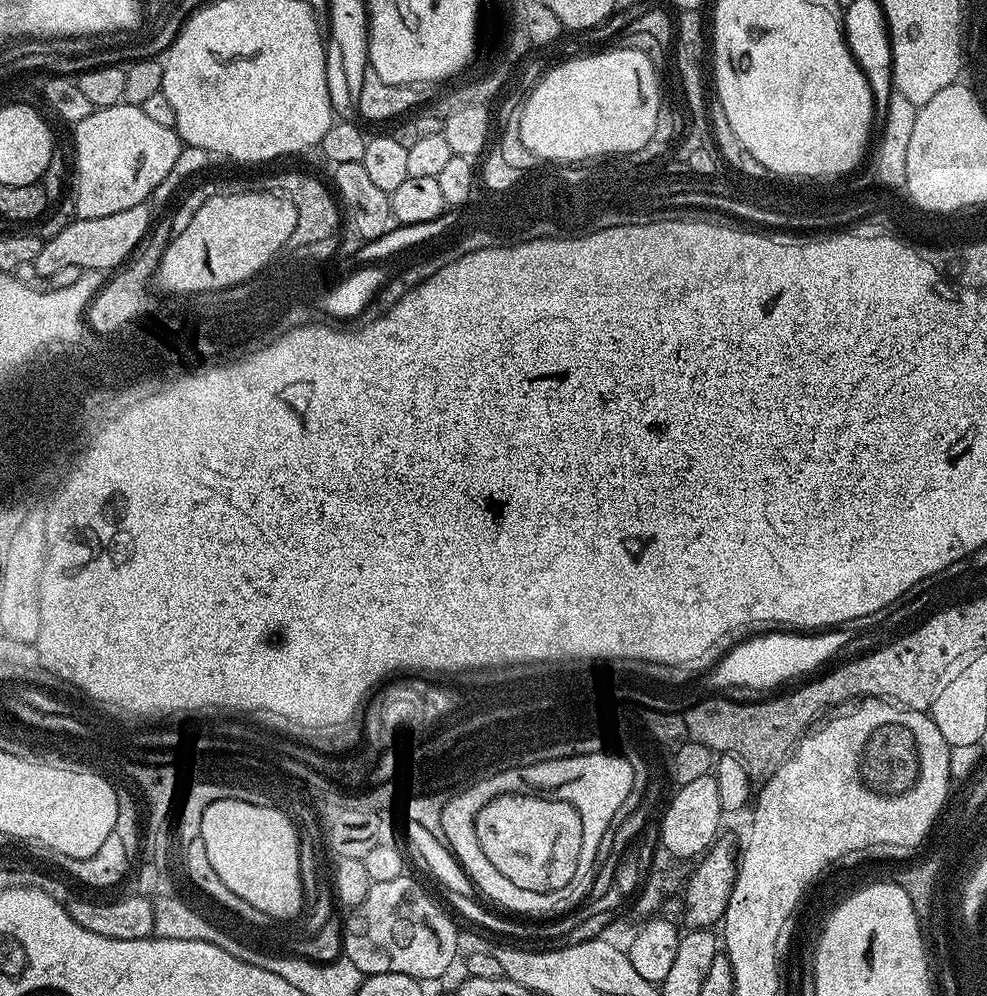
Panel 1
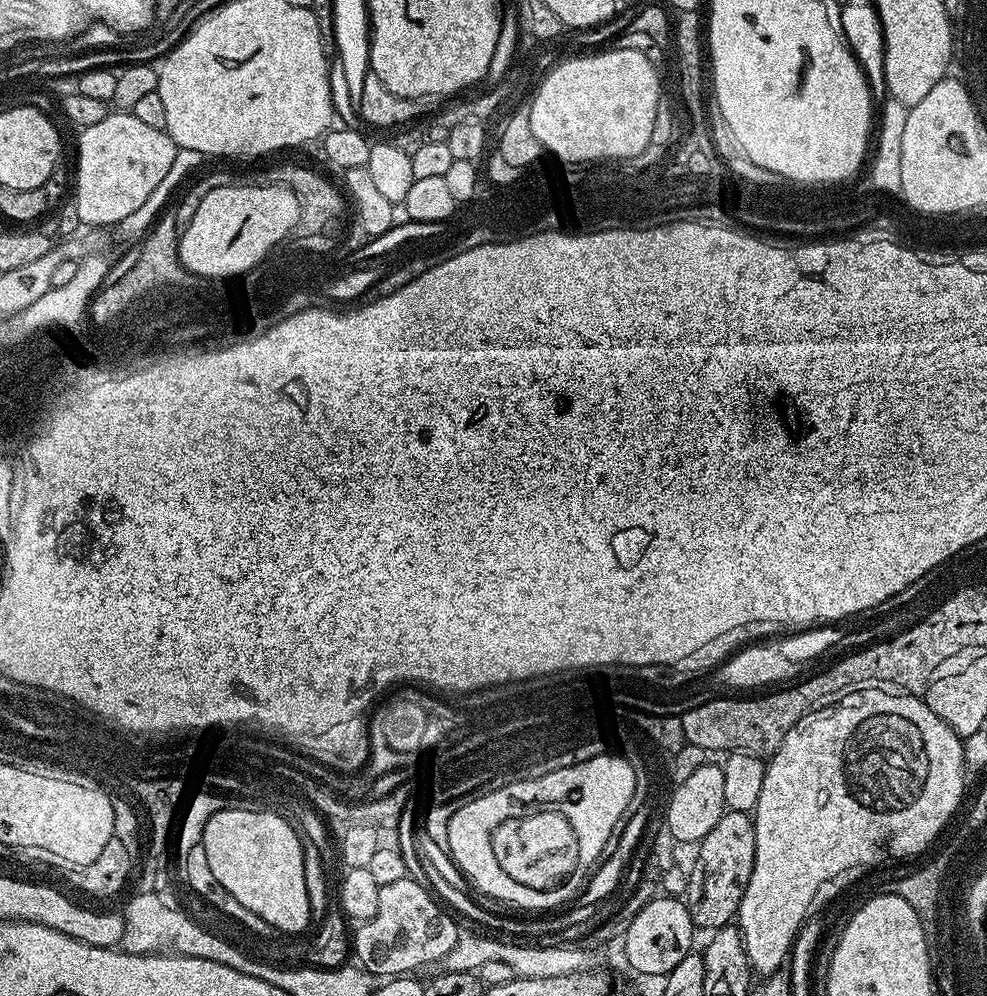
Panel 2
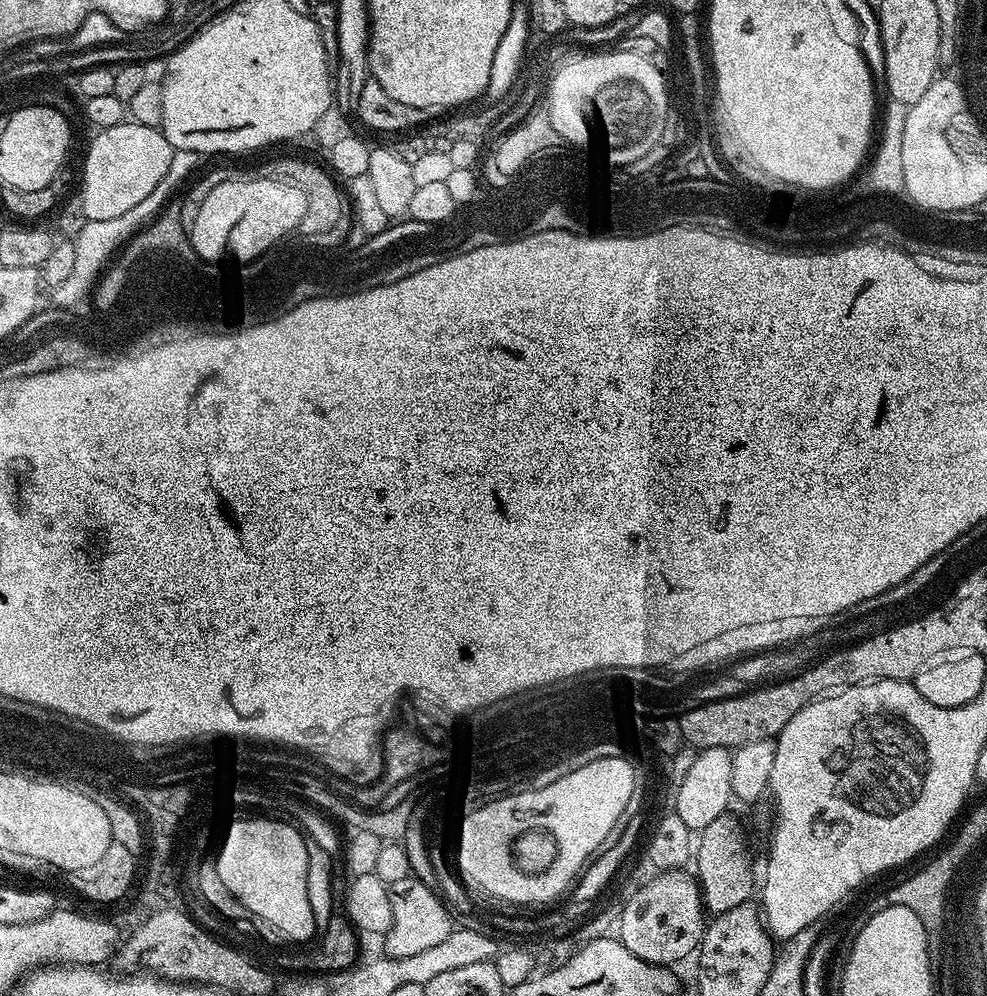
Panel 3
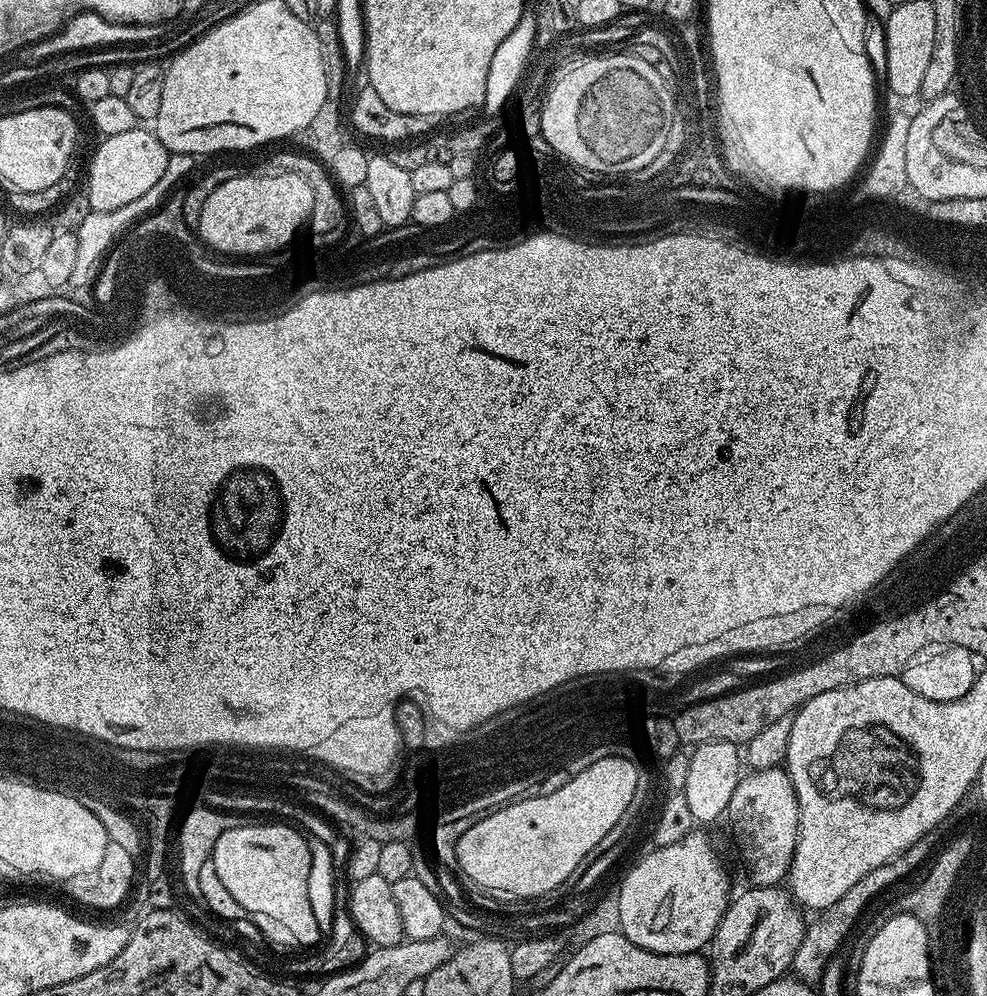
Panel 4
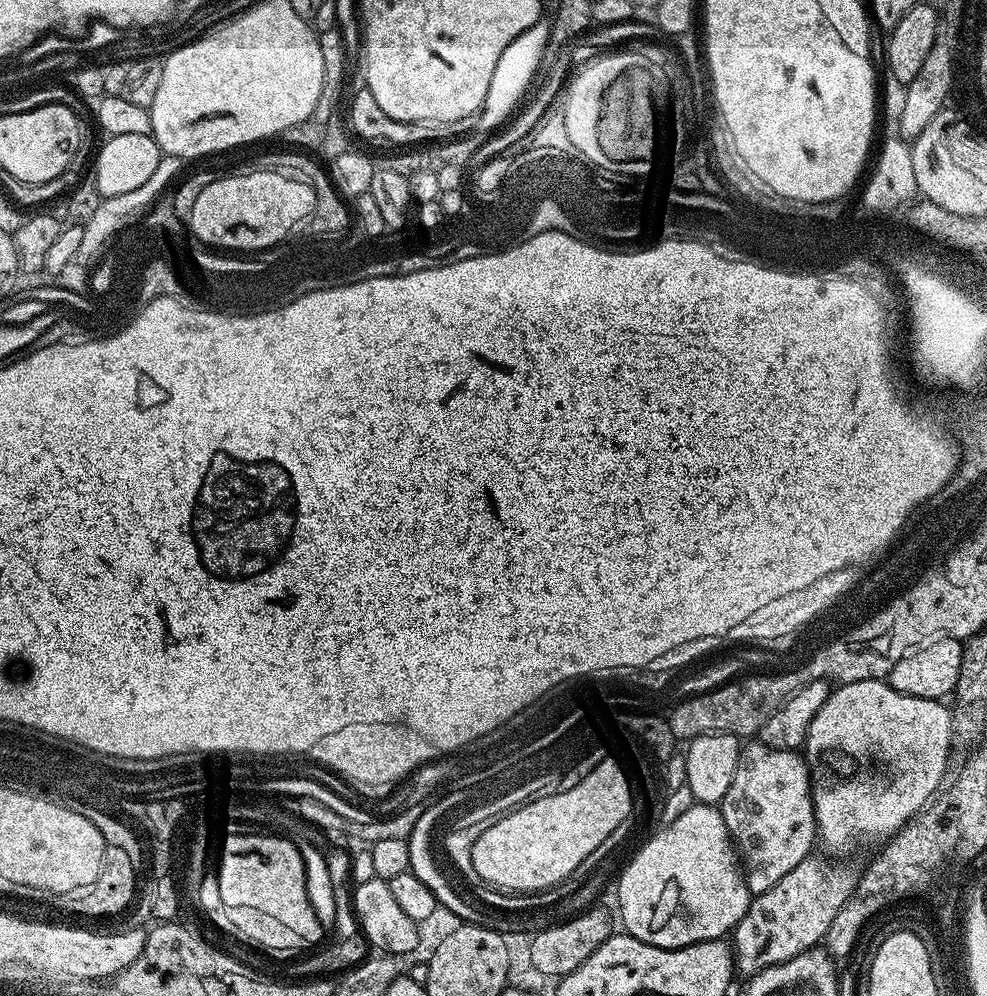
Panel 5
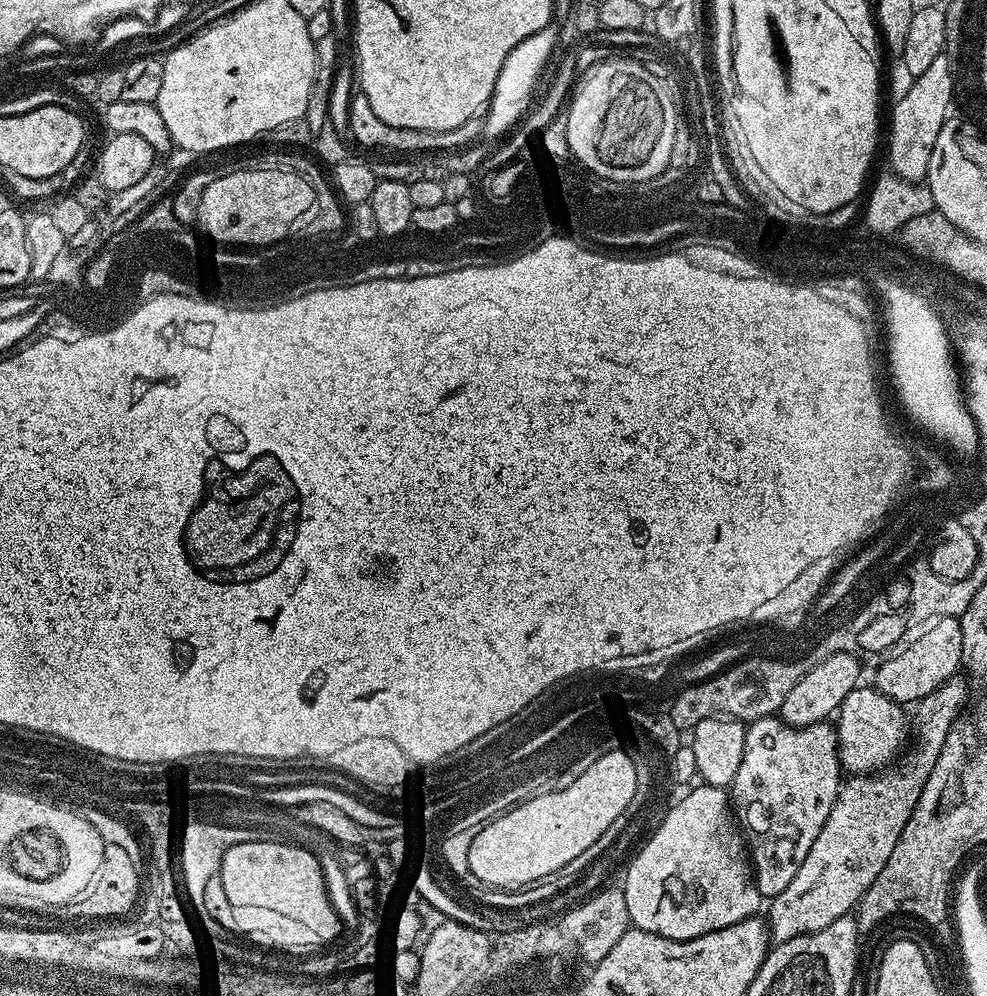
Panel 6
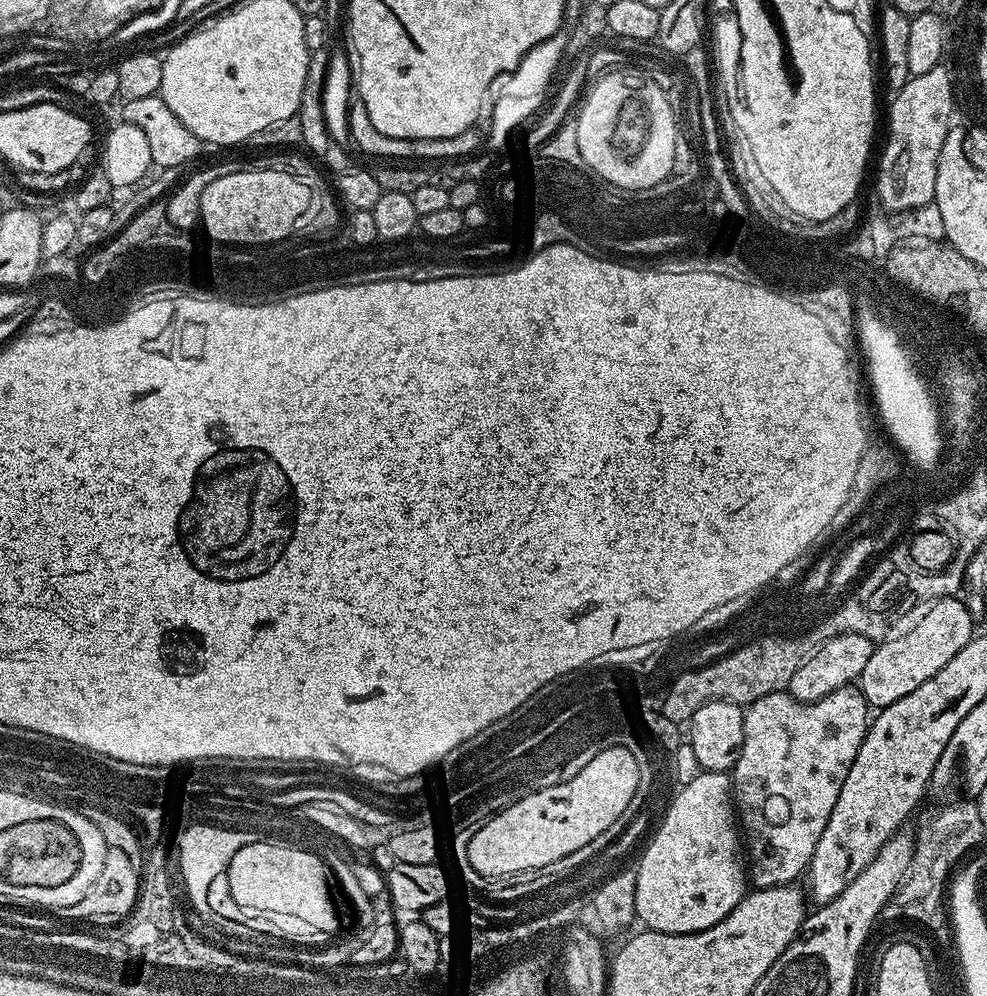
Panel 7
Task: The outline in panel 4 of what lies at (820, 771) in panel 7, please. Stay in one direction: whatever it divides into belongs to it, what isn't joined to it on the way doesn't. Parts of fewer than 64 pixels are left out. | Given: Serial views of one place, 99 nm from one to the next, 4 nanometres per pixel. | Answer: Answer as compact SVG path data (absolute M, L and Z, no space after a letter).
M783 767L758 768L741 775L734 798L728 803L726 820L732 823L740 856L752 875L751 883L756 886L779 885L792 867L800 829L798 798L787 771Z

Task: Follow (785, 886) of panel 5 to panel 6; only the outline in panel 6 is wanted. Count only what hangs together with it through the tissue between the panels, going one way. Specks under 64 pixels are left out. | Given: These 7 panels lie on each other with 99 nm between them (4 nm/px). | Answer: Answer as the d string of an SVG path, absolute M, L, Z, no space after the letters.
M960 678L947 680L942 686L938 686L938 690L934 690L926 698L916 701L914 711L910 716L910 732L914 739L911 741L910 747L903 753L902 758L897 759L895 763L887 768L880 769L879 772L871 774L852 774L841 783L840 792L834 798L834 806L830 806L830 814L826 818L826 826L822 826L818 838L814 838L814 846L810 846L810 854L806 854L806 862L802 862L802 866L798 866L798 874L794 874L793 880L790 881L790 886L786 886L786 890L782 890L782 894L771 897L768 908L768 916L766 915L766 923L771 939L779 942L789 940L790 938L798 938L802 934L810 934L822 930L826 926L830 926L830 922L834 922L838 918L849 915L859 905L860 899L864 897L864 892L870 890L870 886L874 882L874 878L878 878L878 874L882 874L882 866L886 866L887 860L890 859L890 854L894 851L894 846L898 842L898 838L902 838L902 830L906 826L906 822L910 822L910 814L914 810L914 806L918 802L918 798L922 794L922 786L928 780L928 775L932 773L934 762L938 758L938 754L942 750L942 746L946 742L946 734L950 734L950 730L957 723L956 715L960 712L960 707L968 700L968 688L960 681Z

